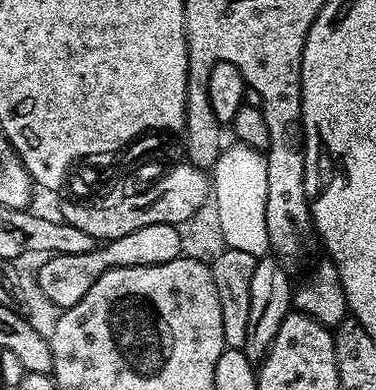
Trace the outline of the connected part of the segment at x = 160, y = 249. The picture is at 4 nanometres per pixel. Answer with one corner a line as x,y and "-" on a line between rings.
147,224
147,228
139,228
127,236
119,236
119,240
98,245
91,252
79,254
54,254
46,257
45,262
37,270
37,286
41,294
56,308
74,306
87,296
87,288
116,266
150,266
151,264
167,264
171,260
182,257
177,227
171,224

